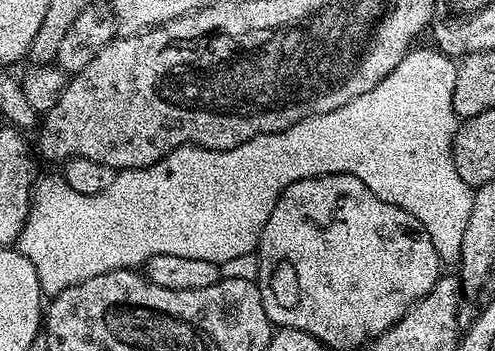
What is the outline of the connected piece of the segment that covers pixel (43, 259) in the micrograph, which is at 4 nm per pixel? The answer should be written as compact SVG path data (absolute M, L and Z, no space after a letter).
M411 48L404 60L380 83L376 83L372 91L364 91L360 99L352 99L352 103L344 103L344 107L336 107L336 111L306 117L303 121L297 121L292 127L280 130L279 133L256 135L256 139L248 139L248 143L240 143L240 147L205 149L199 145L181 145L146 169L124 169L115 172L114 182L103 193L81 193L80 190L73 189L68 182L61 181L58 177L46 177L43 181L41 178L32 189L30 210L16 242L18 252L26 256L28 263L32 263L32 267L36 267L36 279L40 279L40 287L46 295L64 291L76 283L84 283L84 279L92 279L92 275L104 275L113 269L134 269L145 266L146 262L156 255L184 255L184 259L204 259L222 267L225 266L225 261L234 261L237 257L248 256L249 253L251 256L257 250L264 223L268 223L268 215L272 215L272 207L276 207L279 195L292 183L309 177L347 173L360 179L360 183L364 183L364 187L368 187L372 195L384 199L384 203L392 203L408 211L408 215L416 215L416 219L420 219L420 223L428 231L436 247L439 262L457 262L462 256L464 229L468 227L468 215L472 215L472 203L474 202L474 189L468 183L464 183L464 179L460 179L460 171L456 171L454 162L454 135L460 124L460 118L454 111L454 88L458 66L455 58L446 57L434 49L430 51L418 48Z

